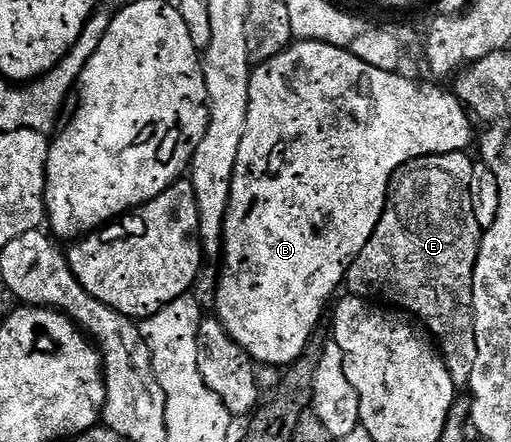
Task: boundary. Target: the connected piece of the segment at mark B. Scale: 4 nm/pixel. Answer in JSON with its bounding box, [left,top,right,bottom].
[215,40,470,366]

